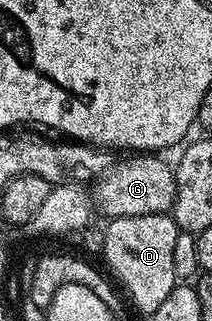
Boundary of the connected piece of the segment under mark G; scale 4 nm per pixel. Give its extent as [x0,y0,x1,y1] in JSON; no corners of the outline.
[91,155,177,217]

